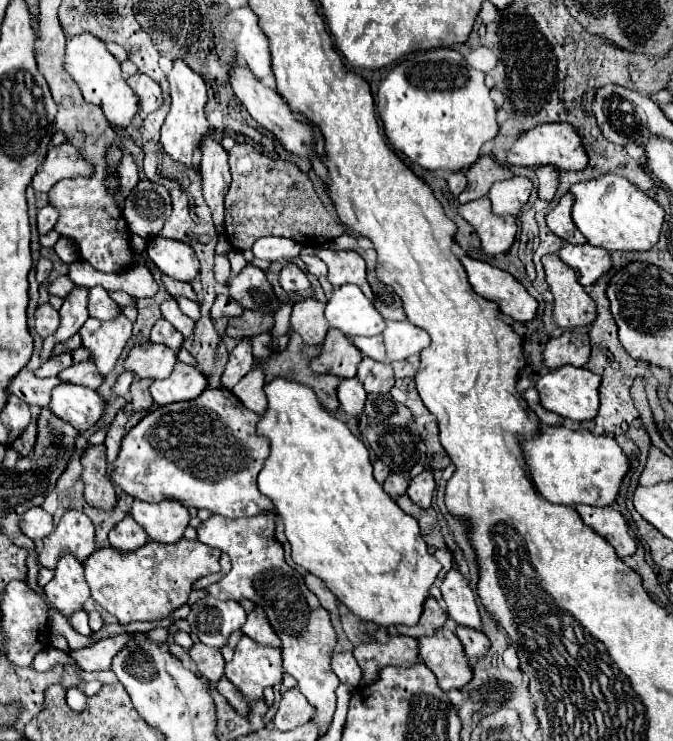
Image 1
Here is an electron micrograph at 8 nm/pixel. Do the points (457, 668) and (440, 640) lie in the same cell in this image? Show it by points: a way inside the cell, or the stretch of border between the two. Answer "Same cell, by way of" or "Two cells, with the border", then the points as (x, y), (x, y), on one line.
Same cell, by way of (446, 657)

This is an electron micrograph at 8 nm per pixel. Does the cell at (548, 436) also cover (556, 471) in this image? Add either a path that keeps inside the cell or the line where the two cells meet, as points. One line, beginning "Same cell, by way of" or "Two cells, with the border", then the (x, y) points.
Same cell, by way of (543, 465)

